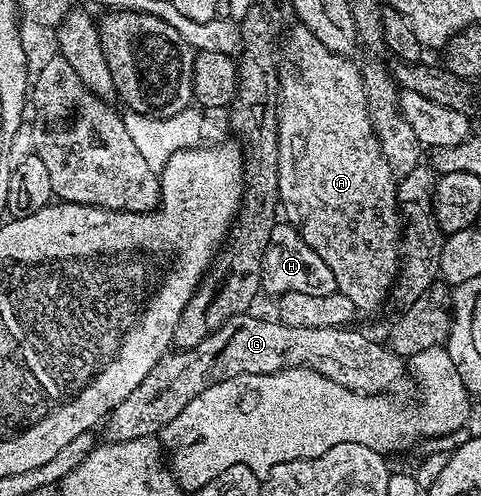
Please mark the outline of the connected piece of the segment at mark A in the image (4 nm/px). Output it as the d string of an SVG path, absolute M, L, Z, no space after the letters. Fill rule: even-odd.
M294 25L289 28L285 36L286 59L290 67L279 66L278 80L278 201L284 212L285 222L291 223L300 233L300 237L332 269L332 277L336 277L338 286L337 294L348 297L350 307L359 307L362 311L374 311L385 301L396 287L396 280L400 274L400 260L402 258L402 228L404 226L403 216L400 214L400 196L394 170L384 161L384 153L380 149L380 141L372 129L372 121L368 113L368 101L364 97L364 81L359 64L353 58L337 55L328 49L328 45L317 39L316 33L312 33L307 27Z

